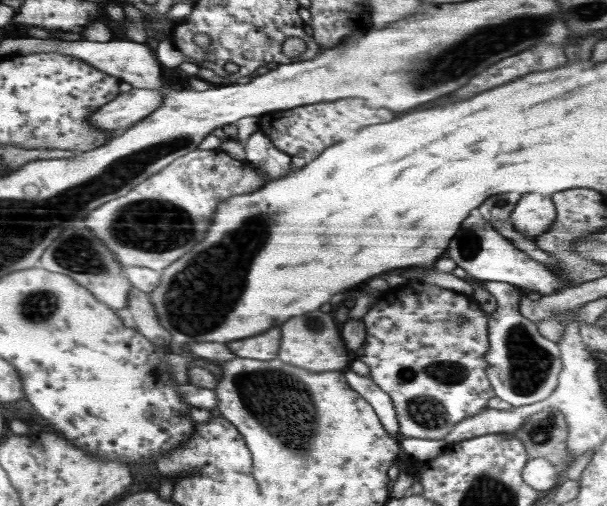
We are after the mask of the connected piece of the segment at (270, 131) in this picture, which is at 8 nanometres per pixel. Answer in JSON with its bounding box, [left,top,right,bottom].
[259,98,395,162]

